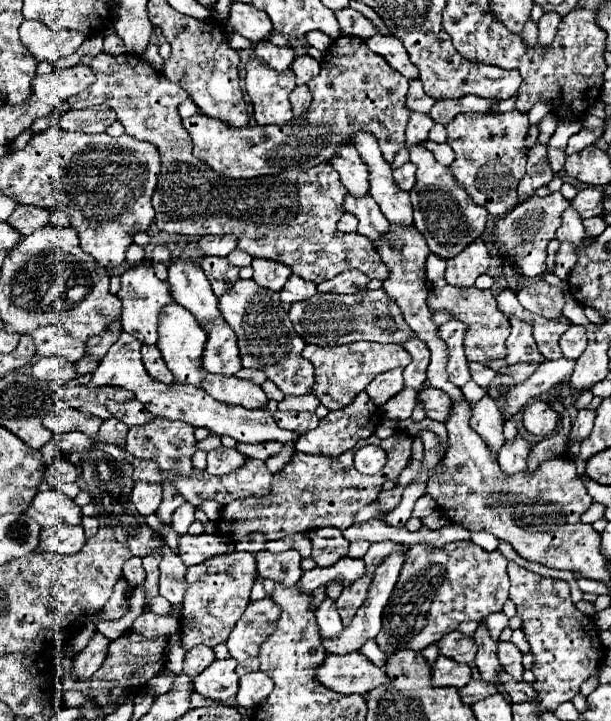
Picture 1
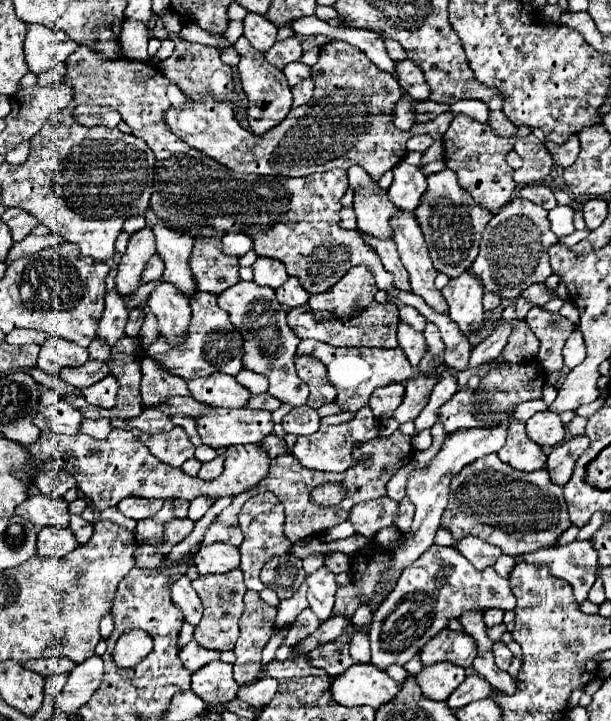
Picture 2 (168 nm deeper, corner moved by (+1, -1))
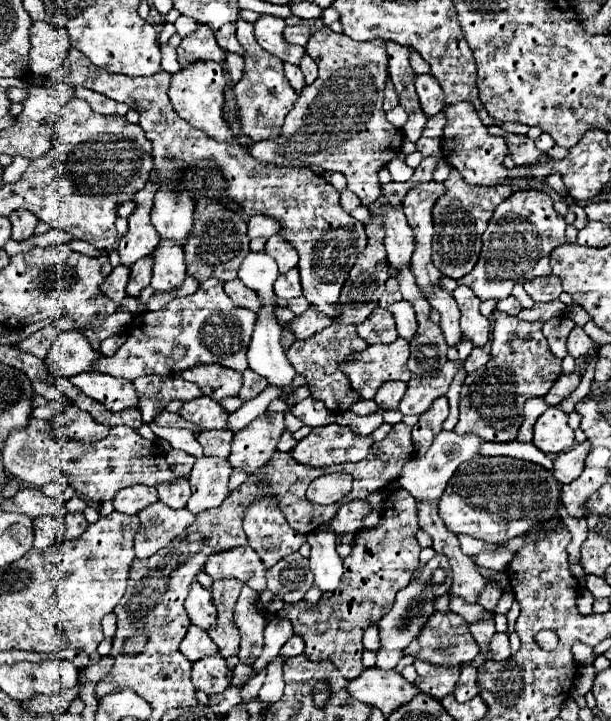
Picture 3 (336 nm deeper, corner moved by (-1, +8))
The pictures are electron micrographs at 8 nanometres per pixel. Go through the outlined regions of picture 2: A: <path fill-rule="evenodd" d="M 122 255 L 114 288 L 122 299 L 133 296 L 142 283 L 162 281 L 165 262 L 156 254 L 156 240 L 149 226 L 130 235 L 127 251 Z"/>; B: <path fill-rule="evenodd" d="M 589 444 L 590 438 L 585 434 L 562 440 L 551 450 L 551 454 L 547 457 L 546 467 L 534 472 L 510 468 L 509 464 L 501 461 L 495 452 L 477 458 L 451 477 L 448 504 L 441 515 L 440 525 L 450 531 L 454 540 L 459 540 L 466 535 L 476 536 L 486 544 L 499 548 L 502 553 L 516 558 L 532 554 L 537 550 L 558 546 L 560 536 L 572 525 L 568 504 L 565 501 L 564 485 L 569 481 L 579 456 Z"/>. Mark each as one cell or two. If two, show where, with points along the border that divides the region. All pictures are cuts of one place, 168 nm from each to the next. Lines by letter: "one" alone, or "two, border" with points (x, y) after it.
A: two, border (155, 254), (144, 265), (144, 270), (140, 275), (142, 282)
B: two, border (546, 466), (551, 479), (563, 486)

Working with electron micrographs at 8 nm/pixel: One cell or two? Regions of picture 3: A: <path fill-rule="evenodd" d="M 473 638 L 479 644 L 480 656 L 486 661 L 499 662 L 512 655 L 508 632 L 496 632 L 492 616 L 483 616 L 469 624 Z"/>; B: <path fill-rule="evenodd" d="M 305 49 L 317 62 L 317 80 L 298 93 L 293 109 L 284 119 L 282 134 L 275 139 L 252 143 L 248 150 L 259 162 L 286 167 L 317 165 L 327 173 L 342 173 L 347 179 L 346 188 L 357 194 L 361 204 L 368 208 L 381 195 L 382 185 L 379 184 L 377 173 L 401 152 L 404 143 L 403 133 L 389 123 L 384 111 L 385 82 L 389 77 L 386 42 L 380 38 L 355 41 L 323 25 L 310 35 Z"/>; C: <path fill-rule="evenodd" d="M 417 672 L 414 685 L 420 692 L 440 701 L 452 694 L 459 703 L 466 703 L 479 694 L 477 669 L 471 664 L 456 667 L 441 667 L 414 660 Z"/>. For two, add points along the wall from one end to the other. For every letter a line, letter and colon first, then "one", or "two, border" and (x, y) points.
A: two, border (496, 632), (488, 640), (488, 660)
B: one
C: two, border (460, 666), (459, 676), (453, 693)

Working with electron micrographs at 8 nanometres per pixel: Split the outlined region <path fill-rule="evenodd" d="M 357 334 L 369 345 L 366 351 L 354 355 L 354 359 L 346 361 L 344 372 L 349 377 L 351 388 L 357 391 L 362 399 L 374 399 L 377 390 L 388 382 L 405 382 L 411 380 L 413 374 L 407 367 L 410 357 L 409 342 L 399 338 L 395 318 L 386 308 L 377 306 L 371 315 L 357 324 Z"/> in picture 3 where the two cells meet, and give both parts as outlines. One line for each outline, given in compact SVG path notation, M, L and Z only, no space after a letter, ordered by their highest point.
M377 306L371 315L357 324L357 334L368 345L388 344L399 338L395 318L386 308Z
M398 338L392 343L370 345L366 351L354 355L354 359L346 361L344 372L349 377L351 388L357 391L362 399L374 399L377 390L388 382L405 382L411 380L413 374L407 367L410 357L409 342Z

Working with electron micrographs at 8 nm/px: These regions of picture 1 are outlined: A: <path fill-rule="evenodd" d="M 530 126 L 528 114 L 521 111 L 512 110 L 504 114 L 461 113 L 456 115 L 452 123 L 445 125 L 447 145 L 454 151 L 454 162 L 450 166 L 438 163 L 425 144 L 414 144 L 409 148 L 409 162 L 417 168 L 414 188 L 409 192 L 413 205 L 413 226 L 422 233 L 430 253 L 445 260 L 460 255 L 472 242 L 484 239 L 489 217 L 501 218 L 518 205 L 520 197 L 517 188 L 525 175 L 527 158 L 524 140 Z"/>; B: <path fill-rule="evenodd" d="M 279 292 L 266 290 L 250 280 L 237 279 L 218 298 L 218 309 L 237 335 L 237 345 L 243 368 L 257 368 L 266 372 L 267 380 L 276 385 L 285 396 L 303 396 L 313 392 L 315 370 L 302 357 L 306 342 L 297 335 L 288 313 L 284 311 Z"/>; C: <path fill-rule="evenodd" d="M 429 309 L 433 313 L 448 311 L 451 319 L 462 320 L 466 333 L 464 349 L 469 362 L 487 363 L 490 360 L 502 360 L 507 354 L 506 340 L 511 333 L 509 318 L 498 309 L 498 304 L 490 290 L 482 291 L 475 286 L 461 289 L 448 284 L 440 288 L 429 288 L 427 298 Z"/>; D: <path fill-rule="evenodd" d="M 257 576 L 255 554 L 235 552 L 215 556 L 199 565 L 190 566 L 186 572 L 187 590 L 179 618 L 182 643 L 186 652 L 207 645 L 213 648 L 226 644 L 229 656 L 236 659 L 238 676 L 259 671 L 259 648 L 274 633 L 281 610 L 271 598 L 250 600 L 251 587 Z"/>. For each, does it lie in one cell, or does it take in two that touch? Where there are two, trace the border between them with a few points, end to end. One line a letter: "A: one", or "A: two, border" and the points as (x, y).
A: two, border (449, 166), (450, 173), (466, 193), (478, 205), (481, 205), (490, 216)
B: one
C: one
D: two, border (250, 600), (229, 632), (225, 643)

